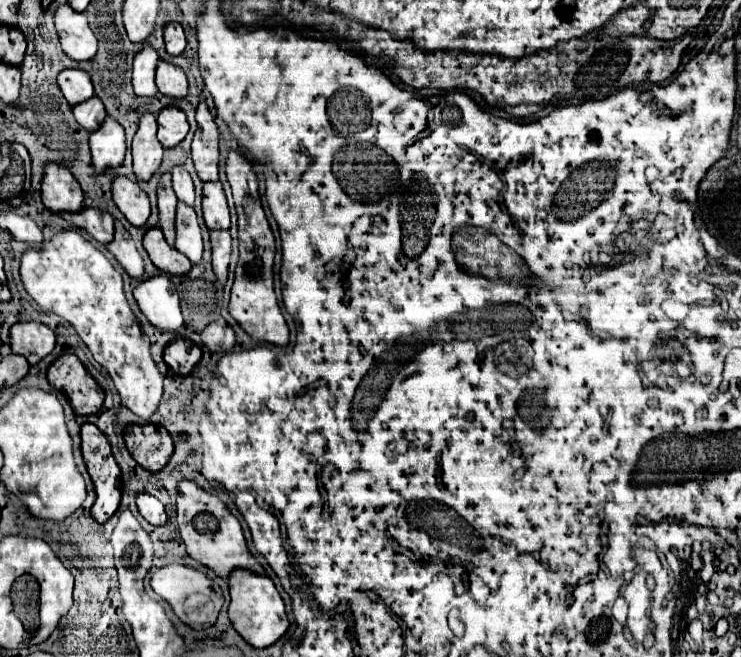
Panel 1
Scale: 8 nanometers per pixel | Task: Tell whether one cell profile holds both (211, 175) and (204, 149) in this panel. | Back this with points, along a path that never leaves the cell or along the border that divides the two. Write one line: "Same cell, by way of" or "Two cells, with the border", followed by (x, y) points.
Same cell, by way of (205, 169)

